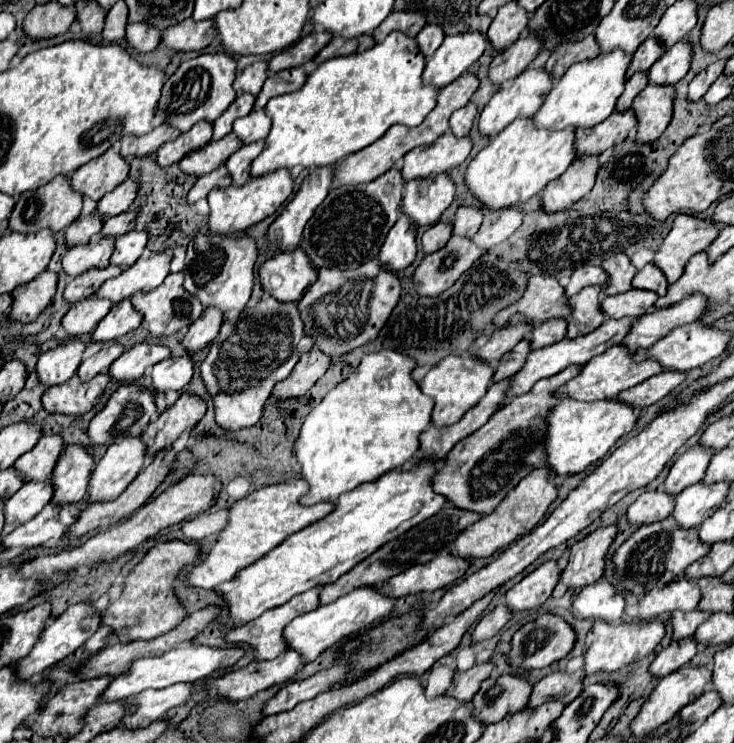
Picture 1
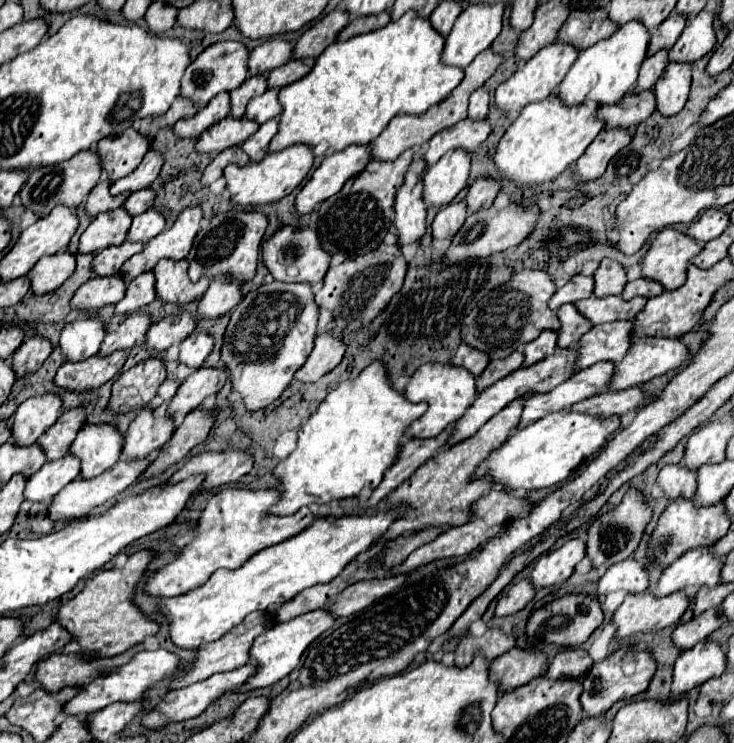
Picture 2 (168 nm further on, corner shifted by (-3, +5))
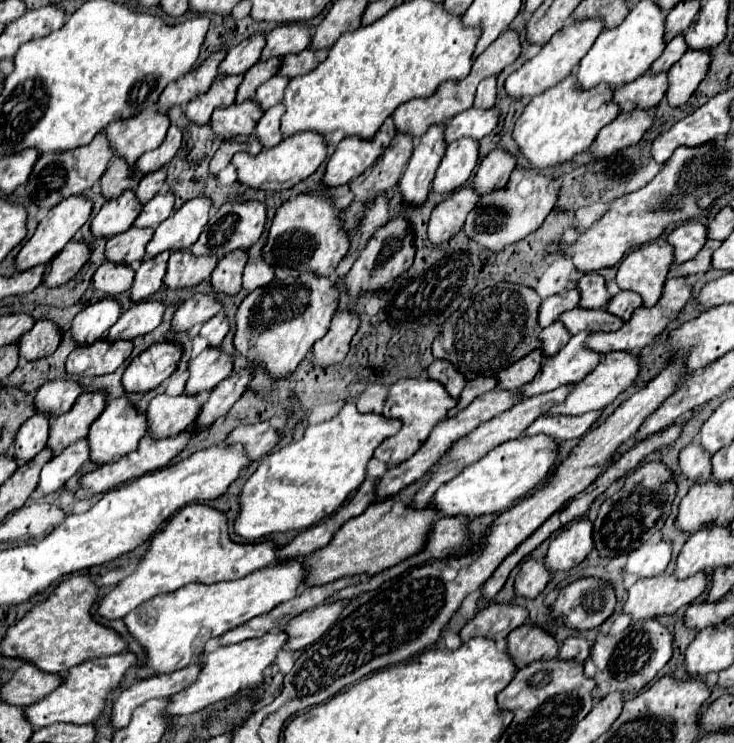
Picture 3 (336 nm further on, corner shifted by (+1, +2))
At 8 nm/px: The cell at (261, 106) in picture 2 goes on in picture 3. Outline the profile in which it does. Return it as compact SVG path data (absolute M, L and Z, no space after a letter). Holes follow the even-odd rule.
M274 75L272 79L268 79L266 83L262 83L254 95L254 101L258 101L262 105L262 109L270 109L272 105L280 103L284 97L284 89L288 85L288 77L284 75Z

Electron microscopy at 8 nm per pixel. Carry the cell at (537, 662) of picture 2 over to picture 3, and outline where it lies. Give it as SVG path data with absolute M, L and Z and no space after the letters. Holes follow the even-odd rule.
M524 623L522 627L510 631L506 641L508 651L518 667L526 667L526 663L538 659L554 659L560 651L560 645L550 633L546 633L540 625L530 623Z

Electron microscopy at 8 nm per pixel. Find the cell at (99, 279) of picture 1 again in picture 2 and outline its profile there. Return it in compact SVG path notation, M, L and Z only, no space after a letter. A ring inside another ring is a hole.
M124 242L120 246L114 246L114 248L106 248L102 252L98 252L94 256L94 262L92 262L92 272L94 276L114 276L120 266L132 258L136 252L140 252L144 248L144 244L130 244L130 242Z

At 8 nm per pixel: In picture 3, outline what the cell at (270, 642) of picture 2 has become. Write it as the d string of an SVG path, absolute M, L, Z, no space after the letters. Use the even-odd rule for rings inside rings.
M272 631L268 635L262 635L258 639L248 639L246 643L236 643L228 647L218 647L214 651L202 651L196 657L196 663L200 665L200 673L192 685L186 689L170 695L170 701L164 709L168 717L178 717L178 715L190 715L196 711L202 711L222 699L232 699L236 697L242 689L256 689L262 683L262 673L268 669L278 653L282 651L286 641L286 633L282 631Z

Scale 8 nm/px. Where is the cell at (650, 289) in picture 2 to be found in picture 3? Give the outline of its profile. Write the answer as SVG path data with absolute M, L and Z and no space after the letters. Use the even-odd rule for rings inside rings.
M620 291L616 293L608 303L606 303L606 311L620 317L622 321L628 321L630 315L634 313L634 309L638 309L642 305L642 299L640 295L632 293L632 291Z

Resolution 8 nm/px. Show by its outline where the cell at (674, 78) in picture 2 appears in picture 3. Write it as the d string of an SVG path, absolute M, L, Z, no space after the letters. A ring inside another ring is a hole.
M688 49L674 67L668 71L670 87L666 91L666 99L672 107L684 105L690 95L696 91L700 81L706 77L710 69L710 49Z

